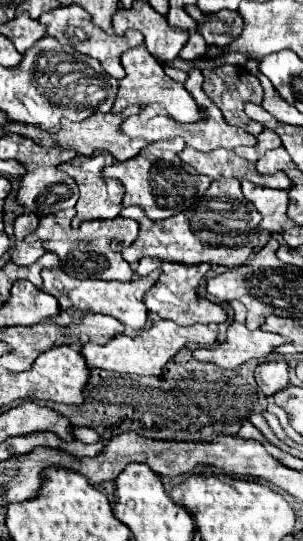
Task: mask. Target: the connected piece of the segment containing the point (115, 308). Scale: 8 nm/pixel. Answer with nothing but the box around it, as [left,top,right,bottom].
[42,268,160,330]

